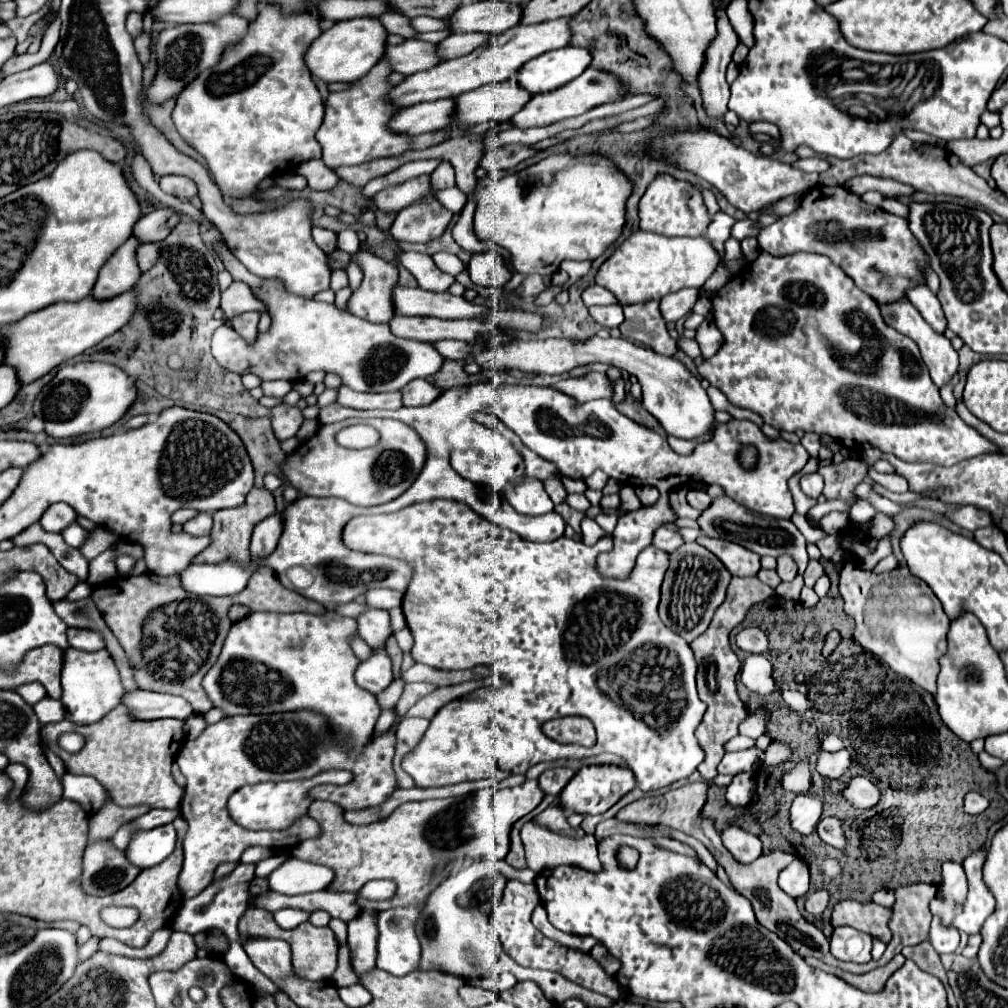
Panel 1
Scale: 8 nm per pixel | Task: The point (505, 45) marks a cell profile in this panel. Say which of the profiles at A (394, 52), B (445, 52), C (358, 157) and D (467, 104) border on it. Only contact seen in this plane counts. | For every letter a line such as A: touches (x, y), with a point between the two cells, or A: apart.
A: touches (425, 70)
B: touches (468, 52)
C: touches (391, 101)
D: touches (483, 85)

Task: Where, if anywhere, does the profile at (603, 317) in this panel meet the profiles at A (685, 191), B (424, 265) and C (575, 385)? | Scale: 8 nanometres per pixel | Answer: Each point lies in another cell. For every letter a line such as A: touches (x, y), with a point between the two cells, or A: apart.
A: apart
B: apart
C: apart

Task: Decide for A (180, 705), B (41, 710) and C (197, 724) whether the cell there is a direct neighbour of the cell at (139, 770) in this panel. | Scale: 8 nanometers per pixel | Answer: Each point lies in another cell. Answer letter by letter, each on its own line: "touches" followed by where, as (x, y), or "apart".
A: touches (148, 719)
B: touches (52, 722)
C: touches (182, 729)

